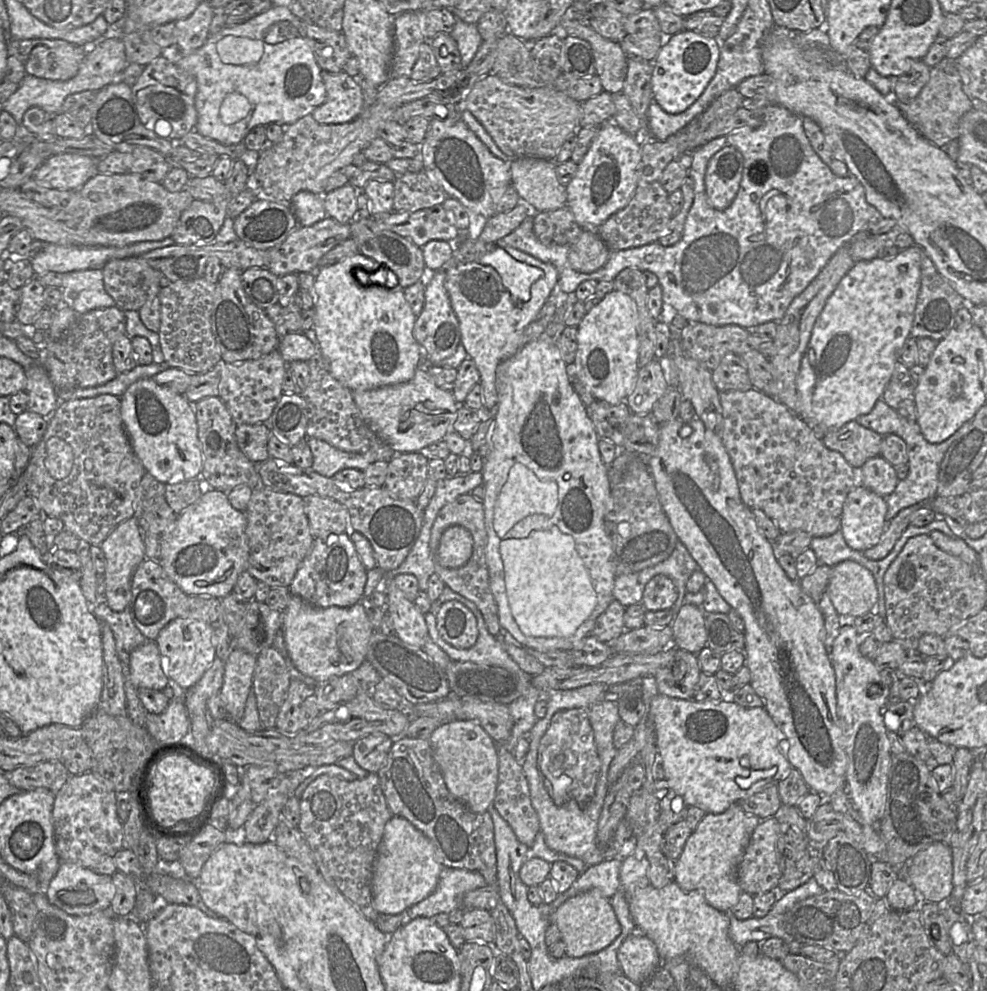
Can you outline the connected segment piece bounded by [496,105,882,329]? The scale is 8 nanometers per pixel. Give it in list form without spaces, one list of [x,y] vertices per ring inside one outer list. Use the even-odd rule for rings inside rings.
[[[768,105],[760,109],[764,109],[764,122],[760,127],[740,128],[726,137],[714,138],[692,152],[688,175],[694,184],[694,200],[685,220],[683,235],[676,244],[663,246],[652,242],[624,250],[611,250],[606,264],[592,273],[581,273],[571,267],[568,260],[571,245],[541,243],[533,232],[534,215],[527,216],[515,230],[496,244],[516,248],[555,266],[558,286],[566,293],[574,293],[583,281],[614,280],[623,269],[636,268],[657,275],[663,303],[672,306],[689,323],[700,322],[713,326],[734,324],[752,329],[766,321],[778,321],[792,300],[820,273],[836,251],[847,245],[866,224],[882,216],[866,201],[864,187],[856,177],[851,174],[839,177],[821,160],[806,136],[802,117],[780,105]],[[726,144],[741,152],[744,170],[738,194],[732,204],[725,210],[717,210],[708,200],[705,174],[710,159]]]

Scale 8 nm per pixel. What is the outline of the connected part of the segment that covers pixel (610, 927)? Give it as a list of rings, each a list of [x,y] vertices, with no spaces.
[[[591,889],[567,899],[551,915],[565,943],[565,955],[573,958],[597,953],[608,947],[620,934],[621,926],[610,904],[600,890]]]

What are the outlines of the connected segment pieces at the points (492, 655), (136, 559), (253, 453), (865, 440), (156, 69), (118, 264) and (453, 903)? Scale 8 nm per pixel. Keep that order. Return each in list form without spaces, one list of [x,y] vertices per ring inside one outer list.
[[[460,597],[461,603],[468,607],[477,619],[478,639],[469,649],[457,649],[447,643],[437,629],[436,615],[428,612],[424,615],[430,639],[437,644],[452,661],[473,662],[489,666],[502,667],[516,674],[522,681],[531,681],[532,675],[524,672],[512,659],[503,646],[503,641],[489,633],[483,615],[476,607]]]
[[[133,516],[120,524],[102,541],[100,544],[105,559],[105,601],[115,612],[123,611],[130,603],[131,581],[136,568],[141,564],[145,557],[145,546],[143,542],[143,531],[137,519]]]
[[[236,423],[235,435],[240,450],[254,463],[261,463],[270,458],[268,437],[270,427],[266,423],[249,425]]]
[[[856,420],[844,426],[821,433],[822,442],[830,449],[838,451],[853,467],[862,467],[864,463],[881,453],[883,436],[860,425]]]
[[[176,48],[163,51],[163,55],[146,65],[142,74],[131,87],[133,102],[136,106],[140,122],[149,130],[155,130],[158,120],[165,120],[171,125],[169,139],[173,142],[179,141],[184,135],[195,130],[197,123],[197,112],[195,109],[195,95],[197,83],[192,75],[188,75],[188,88],[185,94],[176,89],[178,80],[171,76],[168,70],[178,70],[175,64],[175,57],[178,55]]]
[[[137,256],[108,261],[103,276],[106,292],[122,311],[138,311],[170,282]]]
[[[443,868],[435,890],[405,911],[407,919],[431,919],[440,913],[449,914],[455,909],[462,909],[464,894],[486,885],[484,877],[477,871]]]

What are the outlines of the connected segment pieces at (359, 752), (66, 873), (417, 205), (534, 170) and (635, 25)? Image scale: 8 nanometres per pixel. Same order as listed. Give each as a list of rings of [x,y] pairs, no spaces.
[[[373,733],[353,742],[357,764],[368,773],[378,773],[384,766],[394,741],[385,734]]]
[[[61,862],[59,869],[44,892],[49,902],[71,916],[85,916],[99,911],[110,911],[115,894],[112,876],[97,874],[81,865]]]
[[[424,170],[398,175],[393,184],[393,210],[396,212],[414,212],[440,205],[448,196]]]
[[[517,158],[509,166],[511,185],[534,212],[567,206],[566,186],[558,180],[555,160]]]
[[[644,7],[639,12],[626,16],[624,28],[625,36],[619,45],[625,54],[653,62],[665,43],[654,8]]]

